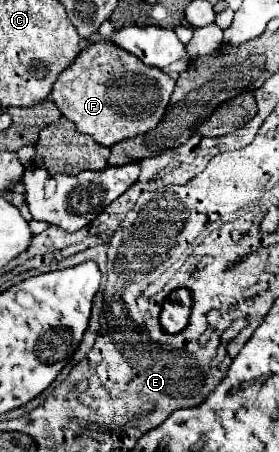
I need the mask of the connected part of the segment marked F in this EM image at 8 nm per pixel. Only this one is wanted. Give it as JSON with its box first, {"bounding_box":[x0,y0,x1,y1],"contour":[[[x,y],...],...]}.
{"bounding_box":[49,41,175,147],"contour":[[[95,41],[59,75],[49,99],[59,107],[63,117],[75,123],[79,133],[87,133],[97,143],[111,147],[153,129],[167,109],[173,87],[175,81],[161,69],[147,67],[139,57],[111,41]]]}

